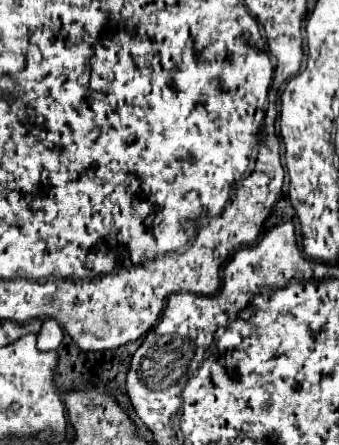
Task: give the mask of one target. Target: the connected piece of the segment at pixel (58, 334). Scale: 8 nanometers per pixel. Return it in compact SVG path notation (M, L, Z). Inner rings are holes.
M46 318L38 332L38 348L40 350L56 350L60 346L62 338L64 338L64 334L62 334L60 324L54 318Z

